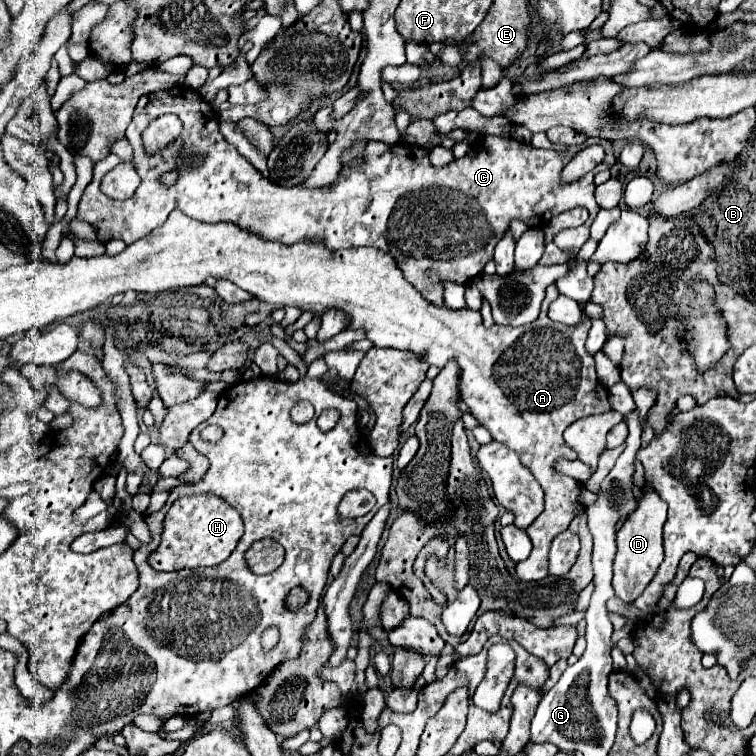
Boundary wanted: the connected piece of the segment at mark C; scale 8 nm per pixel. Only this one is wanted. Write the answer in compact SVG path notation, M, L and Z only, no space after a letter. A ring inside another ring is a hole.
M183 84L143 96L135 108L127 138L135 150L133 164L141 176L141 186L127 200L105 196L99 188L101 178L119 162L119 158L107 156L95 164L93 180L85 188L77 210L77 218L93 226L103 244L115 238L133 244L157 226L163 226L173 210L181 210L193 220L213 224L233 222L244 230L283 244L325 238L327 248L375 246L391 252L407 280L425 300L437 306L445 306L443 290L441 284L425 274L425 270L437 270L437 276L445 282L469 284L469 280L479 276L493 258L495 244L515 218L525 220L529 226L543 226L553 214L557 216L575 206L585 206L589 210L589 220L579 228L565 229L555 236L555 244L575 260L581 246L587 242L589 226L599 212L593 196L593 176L615 164L611 142L600 138L589 138L581 146L569 146L567 152L561 154L555 150L539 150L513 138L485 136L485 146L479 146L473 158L465 156L445 168L433 168L429 156L419 146L403 142L393 146L369 142L365 146L363 164L345 166L341 180L335 186L319 190L303 186L285 188L263 178L235 146L225 142L219 132L215 110L195 90L189 90ZM167 112L179 116L183 134L167 144L167 148L147 154L143 150L141 132L151 120ZM590 144L605 148L603 162L577 182L563 184L563 166L573 154ZM171 170L179 172L177 182L173 186L161 184L161 174Z

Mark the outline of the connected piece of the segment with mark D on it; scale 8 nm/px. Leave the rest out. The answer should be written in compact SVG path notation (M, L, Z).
M645 486L637 510L625 520L621 530L617 532L617 554L613 560L613 590L615 596L623 602L633 602L653 580L663 562L663 524L667 518L667 506L659 498L659 494Z

